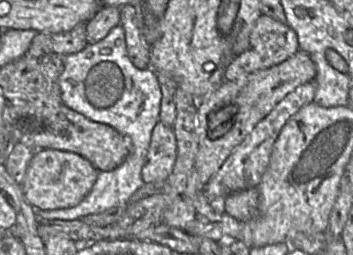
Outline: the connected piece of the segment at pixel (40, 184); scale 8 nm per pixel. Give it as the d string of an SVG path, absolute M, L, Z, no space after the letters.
M36 150L26 171L22 191L35 210L55 210L78 205L92 190L99 171L79 154L57 150Z

